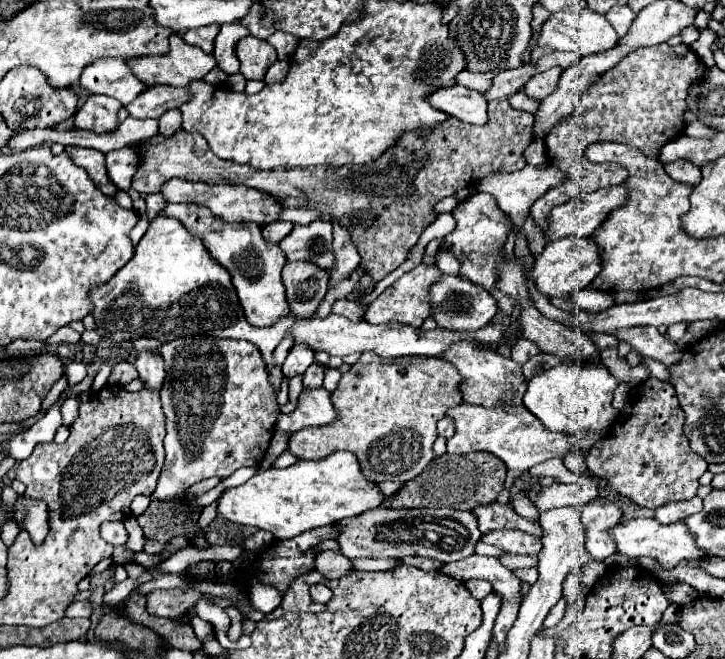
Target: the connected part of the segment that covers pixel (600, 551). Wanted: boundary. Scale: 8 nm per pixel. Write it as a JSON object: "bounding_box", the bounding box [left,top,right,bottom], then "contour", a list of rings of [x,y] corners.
{"bounding_box":[581,497,623,561],"contour":[[[597,497],[589,501],[583,511],[581,519],[587,531],[587,553],[595,561],[605,561],[615,553],[615,543],[609,539],[607,529],[617,525],[623,517],[623,509],[609,499]]]}

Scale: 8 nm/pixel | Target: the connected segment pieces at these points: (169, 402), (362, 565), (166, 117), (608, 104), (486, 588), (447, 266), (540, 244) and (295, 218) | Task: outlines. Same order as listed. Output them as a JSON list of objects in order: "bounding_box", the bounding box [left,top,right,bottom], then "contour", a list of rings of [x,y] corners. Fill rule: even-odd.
[{"bounding_box":[153,337,279,501],"contour":[[[191,337],[175,339],[161,347],[165,359],[165,387],[161,389],[161,403],[167,417],[165,437],[165,463],[159,475],[153,499],[165,501],[183,493],[191,485],[207,477],[229,477],[241,467],[257,469],[267,453],[273,437],[275,421],[279,417],[277,391],[271,383],[271,375],[263,361],[261,351],[249,341],[213,339],[213,337]]]},{"bounding_box":[351,557,399,571],"contour":[[[359,557],[359,559],[351,559],[355,569],[365,569],[365,571],[377,571],[377,569],[391,569],[397,567],[399,561],[395,559],[367,559],[367,557]]]},{"bounding_box":[159,109,181,137],"contour":[[[169,109],[159,117],[159,131],[163,137],[169,137],[181,129],[181,111]]]},{"bounding_box":[545,43,703,193],"contour":[[[661,43],[631,51],[583,92],[577,105],[583,105],[584,111],[575,107],[573,113],[561,119],[557,129],[545,137],[551,163],[575,179],[583,193],[623,183],[627,170],[619,166],[590,163],[585,155],[587,147],[599,141],[615,141],[635,145],[645,155],[655,157],[669,139],[681,135],[685,125],[685,97],[689,87],[699,79],[703,79],[703,65],[687,45],[669,47]],[[661,75],[665,75],[665,81]],[[663,137],[665,141],[661,141]]]},{"bounding_box":[467,580,493,600],"contour":[[[487,580],[469,581],[467,589],[478,600],[482,600],[493,590],[491,583]]]},{"bounding_box":[437,251,459,275],"contour":[[[437,251],[437,267],[447,273],[447,275],[459,275],[459,267],[457,267],[457,259],[453,259],[451,255],[447,255],[445,251]]]},{"bounding_box":[521,215,545,255],"contour":[[[527,215],[524,225],[521,227],[523,233],[526,235],[528,247],[531,247],[533,255],[539,255],[541,249],[545,247],[545,239],[541,229],[536,226],[531,215]]]},{"bounding_box":[279,209,317,225],"contour":[[[283,209],[279,213],[279,219],[305,225],[305,223],[311,223],[313,219],[317,219],[317,213],[315,211],[301,211],[301,209]]]}]

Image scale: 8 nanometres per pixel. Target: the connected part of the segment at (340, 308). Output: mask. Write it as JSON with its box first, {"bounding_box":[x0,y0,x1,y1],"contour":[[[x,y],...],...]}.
{"bounding_box":[333,297,367,321],"contour":[[[347,297],[335,301],[335,305],[333,305],[333,313],[343,315],[343,317],[347,317],[347,319],[351,319],[351,321],[363,319],[363,317],[365,317],[365,311],[367,311],[367,309],[365,309],[361,303],[351,301],[351,299],[347,299]]]}

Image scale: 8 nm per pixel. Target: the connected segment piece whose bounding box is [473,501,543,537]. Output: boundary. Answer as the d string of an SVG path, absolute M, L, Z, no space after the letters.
M487 503L487 505L477 505L473 509L473 515L479 519L479 527L481 533L491 531L491 529L519 529L519 531L527 531L529 535L539 535L543 537L543 527L539 521L529 521L525 517L521 517L519 513L515 513L515 509L511 507L511 503Z

